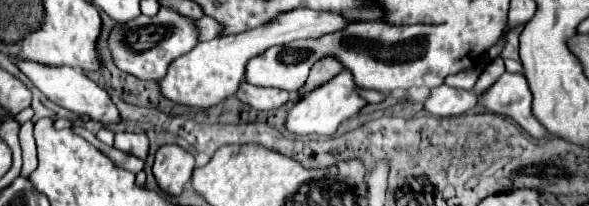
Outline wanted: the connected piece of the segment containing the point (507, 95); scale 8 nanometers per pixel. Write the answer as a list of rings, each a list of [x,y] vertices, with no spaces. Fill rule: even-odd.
[[[505,72],[485,94],[477,96],[477,100],[489,112],[511,116],[531,138],[549,140],[547,130],[541,124],[537,124],[529,108],[531,96],[529,96],[529,86],[525,84],[523,74]]]

